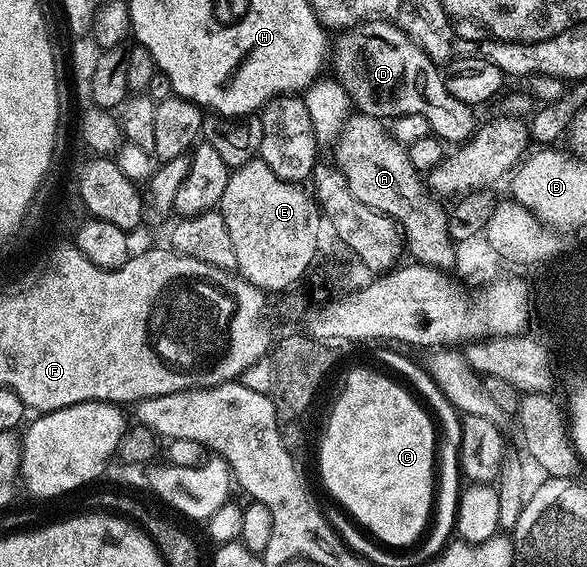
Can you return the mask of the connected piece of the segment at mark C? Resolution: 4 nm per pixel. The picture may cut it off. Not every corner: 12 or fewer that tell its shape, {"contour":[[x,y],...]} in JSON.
{"contour":[[390,374],[342,376],[317,475],[378,542],[428,530],[437,427]]}

